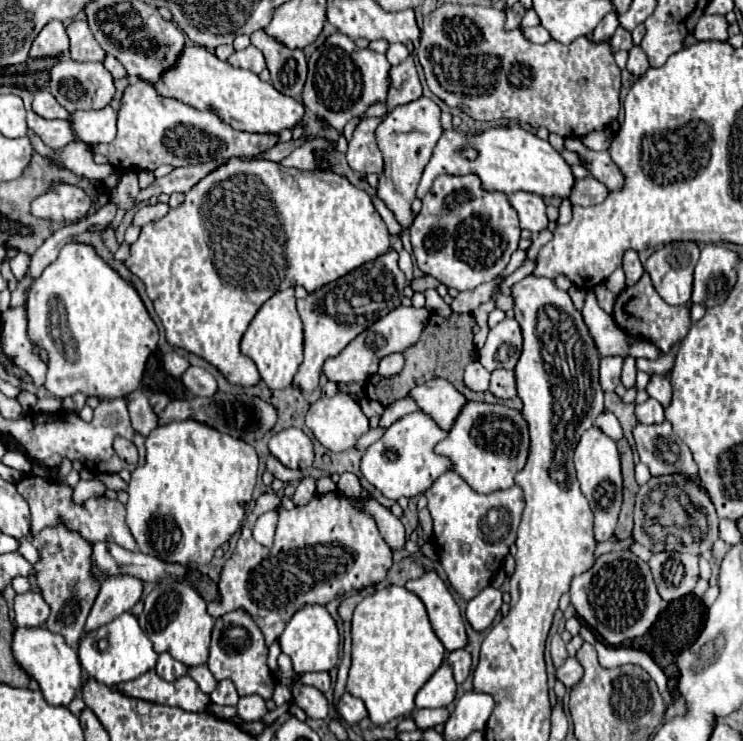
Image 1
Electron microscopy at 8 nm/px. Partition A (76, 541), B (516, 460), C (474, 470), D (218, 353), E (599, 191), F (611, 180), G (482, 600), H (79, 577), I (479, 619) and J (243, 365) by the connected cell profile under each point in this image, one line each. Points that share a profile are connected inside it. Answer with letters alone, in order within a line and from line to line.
A H
B C
D J
E
F
G I

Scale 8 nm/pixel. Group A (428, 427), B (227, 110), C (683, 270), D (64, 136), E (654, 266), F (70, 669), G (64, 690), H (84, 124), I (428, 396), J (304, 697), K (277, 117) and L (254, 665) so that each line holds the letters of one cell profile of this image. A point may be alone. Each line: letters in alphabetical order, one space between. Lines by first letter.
A
B K
C E
D
F G
H
I
J
L

